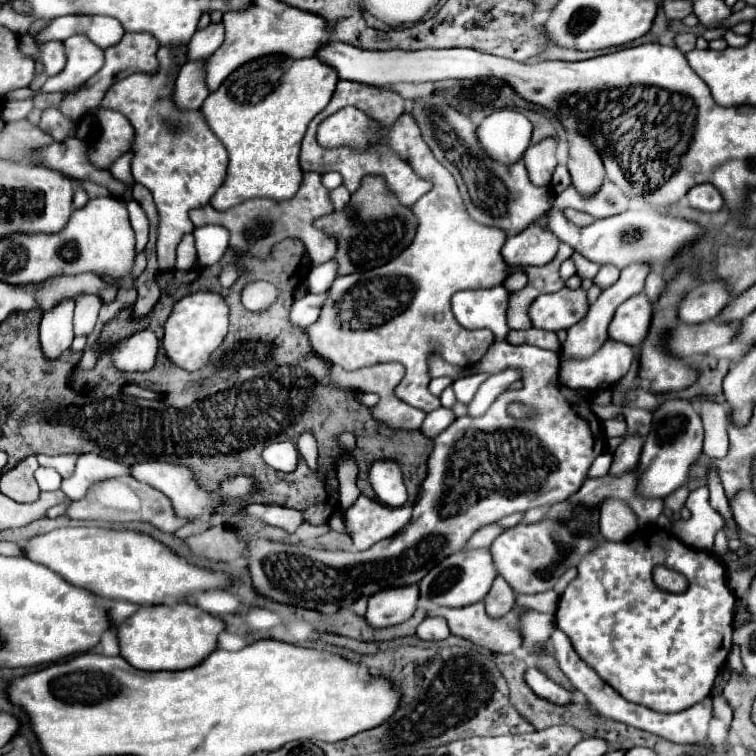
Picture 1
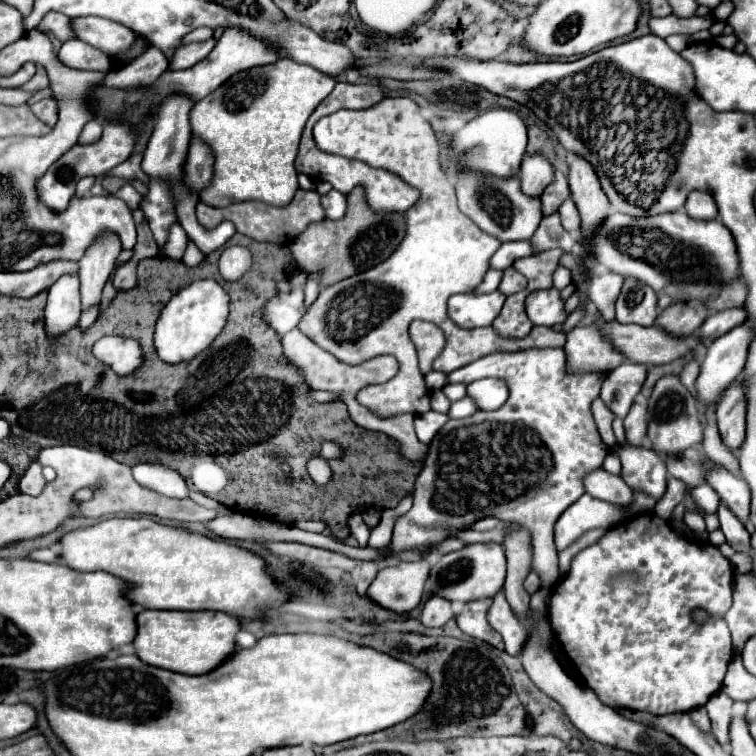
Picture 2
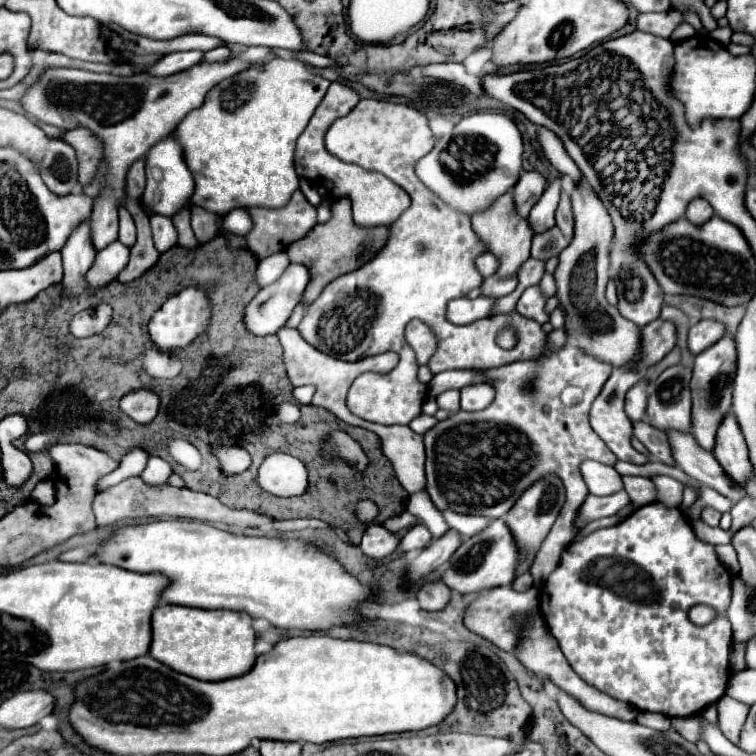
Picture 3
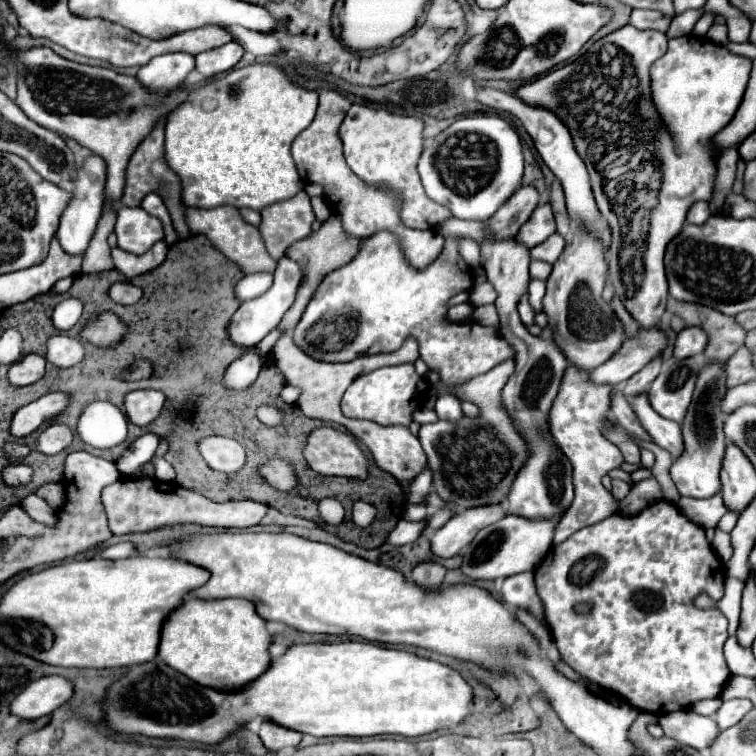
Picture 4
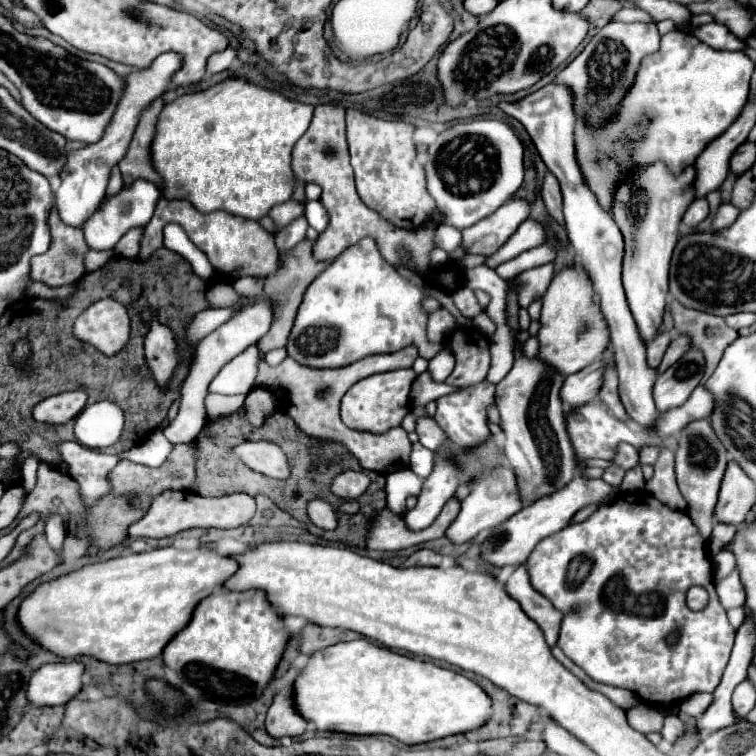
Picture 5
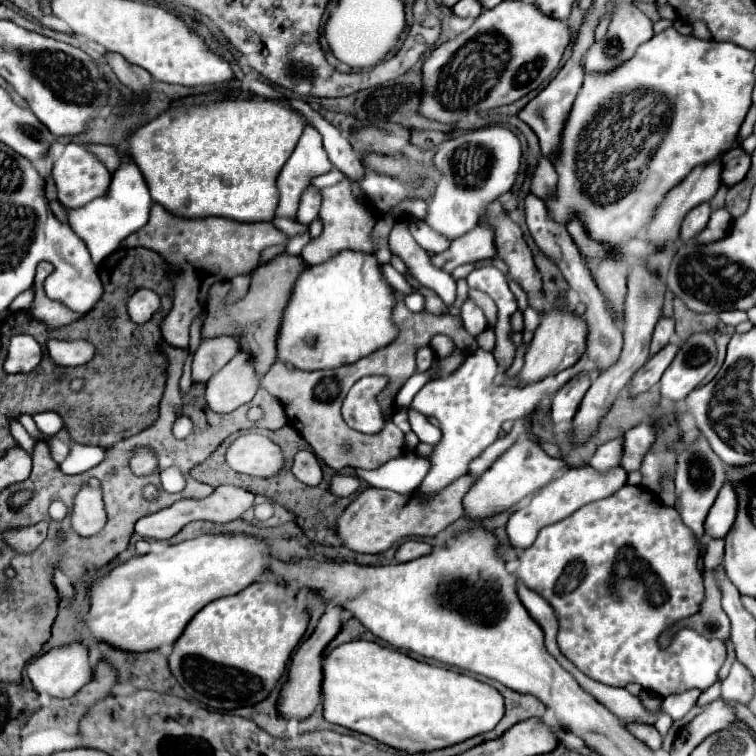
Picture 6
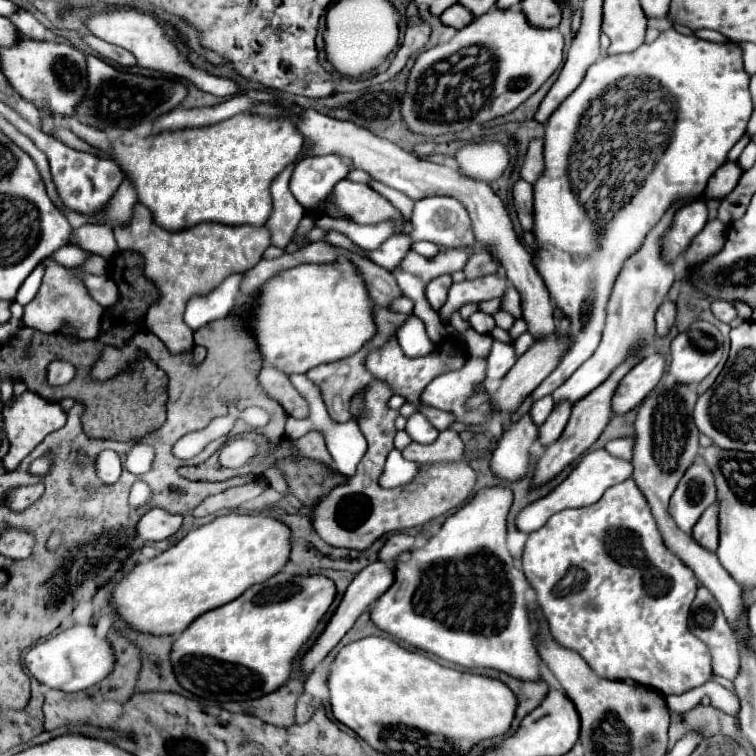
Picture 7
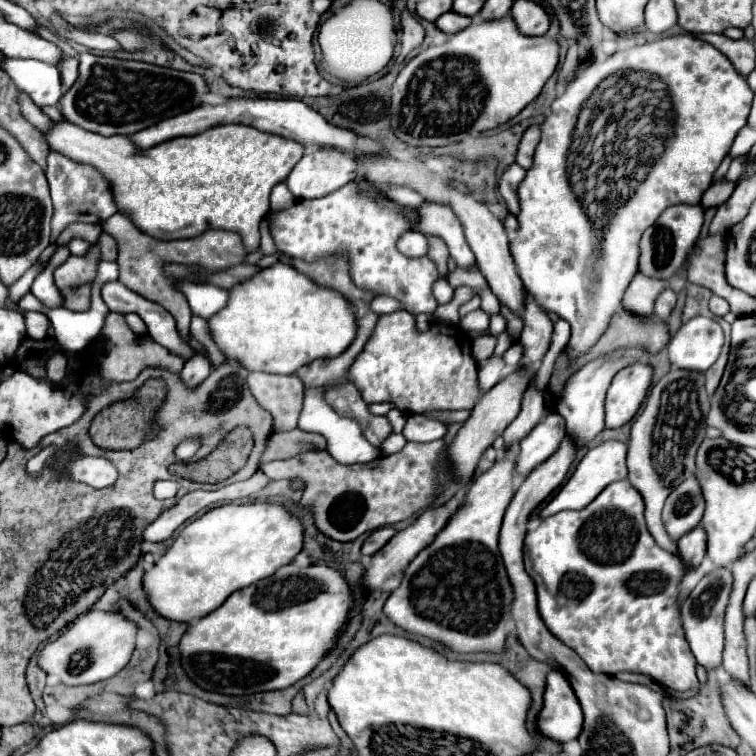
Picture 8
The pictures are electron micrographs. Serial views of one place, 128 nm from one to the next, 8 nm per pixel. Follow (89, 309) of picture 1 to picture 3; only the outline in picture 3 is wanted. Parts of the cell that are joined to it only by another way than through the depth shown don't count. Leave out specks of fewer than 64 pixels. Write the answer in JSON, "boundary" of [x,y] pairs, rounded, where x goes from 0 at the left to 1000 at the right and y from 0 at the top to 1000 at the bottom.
{"boundary":[[[307,66],[304,77],[299,82],[262,82],[259,87],[254,87],[251,93],[228,98],[228,101],[198,101],[198,98],[177,98],[169,103],[161,101],[148,101],[148,98],[124,98],[124,95],[114,95],[114,93],[95,93],[95,90],[74,90],[74,93],[63,93],[61,98],[56,98],[48,111],[34,122],[34,127],[26,132],[26,138],[34,143],[37,151],[42,151],[48,159],[77,167],[82,172],[95,172],[103,167],[119,169],[127,180],[132,180],[132,185],[138,188],[138,198],[140,198],[140,220],[143,220],[143,233],[138,241],[138,254],[124,265],[124,280],[122,280],[122,291],[119,291],[119,307],[122,307],[122,323],[127,328],[127,333],[138,331],[143,323],[156,317],[156,270],[161,270],[161,249],[164,249],[164,238],[167,238],[167,228],[175,220],[175,214],[180,214],[183,209],[188,209],[201,193],[204,188],[220,183],[230,167],[257,143],[262,143],[270,135],[270,127],[296,103],[304,103],[325,90],[331,90],[333,85],[325,82],[320,77],[320,66]]]}

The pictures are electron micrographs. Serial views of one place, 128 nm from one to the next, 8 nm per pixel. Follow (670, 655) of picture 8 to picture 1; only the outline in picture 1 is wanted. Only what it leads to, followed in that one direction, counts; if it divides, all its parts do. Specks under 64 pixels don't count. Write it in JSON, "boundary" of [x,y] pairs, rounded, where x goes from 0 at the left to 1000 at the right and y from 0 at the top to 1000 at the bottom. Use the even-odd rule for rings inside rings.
{"boundary":[[[854,698],[854,704],[841,704],[839,709],[833,709],[831,717],[807,717],[807,720],[796,720],[796,725],[791,725],[791,730],[786,730],[786,735],[775,735],[775,741],[770,741],[770,746],[765,746],[765,762],[751,772],[749,783],[741,788],[738,796],[738,810],[735,810],[735,828],[749,836],[749,841],[757,847],[762,862],[767,865],[767,870],[772,876],[778,876],[791,892],[794,897],[807,905],[817,918],[823,918],[828,926],[857,934],[862,939],[870,942],[899,942],[913,937],[915,931],[921,931],[923,926],[931,926],[939,918],[939,910],[944,905],[944,897],[950,894],[955,878],[960,876],[966,857],[968,857],[968,825],[971,825],[971,786],[966,783],[966,778],[960,775],[960,751],[952,746],[950,738],[944,738],[937,730],[921,730],[915,725],[910,725],[907,720],[902,720],[899,714],[894,714],[889,706],[873,701],[873,698]],[[865,749],[881,749],[889,754],[897,754],[899,759],[905,759],[913,770],[910,780],[905,786],[886,786],[878,780],[870,780],[862,770],[862,751]]]}

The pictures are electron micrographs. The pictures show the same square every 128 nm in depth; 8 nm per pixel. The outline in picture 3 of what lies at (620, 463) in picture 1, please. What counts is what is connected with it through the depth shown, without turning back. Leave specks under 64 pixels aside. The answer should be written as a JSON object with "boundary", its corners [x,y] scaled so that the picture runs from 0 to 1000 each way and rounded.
{"boundary":[[[847,503],[847,505],[828,521],[828,550],[833,553],[833,558],[847,558],[847,556],[852,556],[854,529],[857,529],[854,513],[857,513],[854,503]]]}

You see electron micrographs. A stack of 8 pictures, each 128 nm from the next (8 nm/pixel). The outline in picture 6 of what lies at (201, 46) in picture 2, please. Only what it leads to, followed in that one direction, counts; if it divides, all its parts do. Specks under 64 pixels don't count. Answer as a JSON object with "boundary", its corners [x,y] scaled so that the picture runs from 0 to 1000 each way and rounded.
{"boundary":[[[90,190],[79,206],[79,212],[71,217],[69,222],[69,233],[74,238],[74,249],[77,249],[77,265],[93,275],[93,278],[101,278],[101,275],[108,275],[114,272],[119,265],[130,262],[130,259],[138,259],[140,257],[140,249],[146,246],[146,228],[140,225],[140,220],[124,206],[119,204],[114,196],[103,193],[103,190]]]}

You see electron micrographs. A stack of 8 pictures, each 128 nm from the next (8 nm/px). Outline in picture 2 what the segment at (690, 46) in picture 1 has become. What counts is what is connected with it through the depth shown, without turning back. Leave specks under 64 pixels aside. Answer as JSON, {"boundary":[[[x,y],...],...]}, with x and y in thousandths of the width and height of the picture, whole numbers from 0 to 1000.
{"boundary":[[[889,46],[882,49],[880,53],[886,63],[893,69],[899,70],[911,60],[914,50],[907,46]]]}

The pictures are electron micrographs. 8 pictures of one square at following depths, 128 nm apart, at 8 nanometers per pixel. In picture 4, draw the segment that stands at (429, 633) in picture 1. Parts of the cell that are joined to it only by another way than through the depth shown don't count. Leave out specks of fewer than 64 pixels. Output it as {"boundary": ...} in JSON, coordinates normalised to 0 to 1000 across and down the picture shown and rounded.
{"boundary":[[[561,743],[561,746],[553,746],[548,751],[542,767],[548,767],[548,772],[561,778],[561,780],[574,780],[574,778],[579,778],[585,772],[587,759],[590,759],[590,754],[582,746]]]}

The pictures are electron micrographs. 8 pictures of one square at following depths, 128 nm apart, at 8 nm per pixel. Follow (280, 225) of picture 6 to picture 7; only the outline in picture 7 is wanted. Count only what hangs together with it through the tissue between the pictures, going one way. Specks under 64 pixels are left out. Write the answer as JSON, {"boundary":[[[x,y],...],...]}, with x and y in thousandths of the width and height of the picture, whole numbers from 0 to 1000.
{"boundary":[[[433,284],[419,287],[417,299],[447,304],[447,307],[458,310],[471,325],[476,325],[479,331],[487,331],[487,333],[497,331],[505,320],[511,320],[524,307],[524,296],[519,291],[489,296],[489,299],[476,299],[468,294],[444,294],[444,290]]]}

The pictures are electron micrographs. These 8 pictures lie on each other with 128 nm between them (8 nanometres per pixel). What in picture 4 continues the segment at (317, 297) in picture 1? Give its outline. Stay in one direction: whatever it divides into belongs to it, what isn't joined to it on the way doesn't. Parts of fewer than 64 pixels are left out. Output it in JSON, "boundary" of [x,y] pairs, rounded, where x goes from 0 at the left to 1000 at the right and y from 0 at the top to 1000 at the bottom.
{"boundary":[[[378,339],[373,344],[368,344],[368,354],[362,357],[362,376],[357,378],[357,384],[336,397],[320,399],[317,407],[312,410],[312,415],[307,418],[304,431],[302,431],[304,450],[315,458],[339,458],[357,437],[362,437],[370,429],[373,418],[378,415],[378,410],[386,405],[386,399],[392,394],[397,370],[399,370],[399,357],[389,344],[384,344]]]}

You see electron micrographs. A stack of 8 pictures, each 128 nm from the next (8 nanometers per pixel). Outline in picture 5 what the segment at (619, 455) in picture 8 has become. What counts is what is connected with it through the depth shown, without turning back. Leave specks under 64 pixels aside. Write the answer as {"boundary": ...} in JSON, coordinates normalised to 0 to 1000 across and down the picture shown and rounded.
{"boundary":[[[763,628],[749,646],[743,646],[743,651],[735,651],[733,656],[725,656],[722,661],[712,661],[712,667],[701,667],[690,672],[688,677],[683,677],[675,688],[667,690],[661,709],[659,709],[659,696],[656,696],[648,704],[632,706],[624,714],[624,720],[635,720],[635,738],[643,746],[651,746],[656,751],[688,749],[698,741],[701,730],[712,722],[712,717],[747,698],[759,683],[759,677],[765,677],[778,667],[794,664],[807,651],[817,651],[817,646],[807,646],[807,642],[795,632],[775,635]]]}

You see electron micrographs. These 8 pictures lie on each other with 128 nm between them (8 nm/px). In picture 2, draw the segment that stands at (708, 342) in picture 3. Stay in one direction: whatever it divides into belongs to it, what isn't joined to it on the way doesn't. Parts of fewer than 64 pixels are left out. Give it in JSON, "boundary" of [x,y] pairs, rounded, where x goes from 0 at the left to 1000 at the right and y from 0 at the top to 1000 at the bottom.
{"boundary":[[[976,405],[976,407],[963,407],[963,410],[952,410],[944,413],[934,421],[934,426],[929,429],[929,434],[923,437],[923,444],[929,444],[929,450],[944,450],[955,442],[960,442],[966,434],[981,429],[987,423],[987,407]]]}

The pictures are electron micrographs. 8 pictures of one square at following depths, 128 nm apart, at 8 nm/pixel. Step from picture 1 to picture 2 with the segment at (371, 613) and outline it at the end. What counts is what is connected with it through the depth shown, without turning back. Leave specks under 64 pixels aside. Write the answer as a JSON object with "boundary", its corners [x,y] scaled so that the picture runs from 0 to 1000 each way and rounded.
{"boundary":[[[563,738],[505,751],[487,778],[487,791],[511,807],[519,807],[524,812],[540,812],[558,794],[563,762]]]}

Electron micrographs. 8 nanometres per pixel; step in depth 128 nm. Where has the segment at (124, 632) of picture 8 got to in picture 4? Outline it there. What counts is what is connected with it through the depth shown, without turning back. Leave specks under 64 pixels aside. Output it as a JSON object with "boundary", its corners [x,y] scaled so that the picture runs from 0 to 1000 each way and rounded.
{"boundary":[[[58,894],[37,905],[16,929],[13,944],[29,952],[50,952],[69,944],[95,921],[95,905],[79,894]]]}

